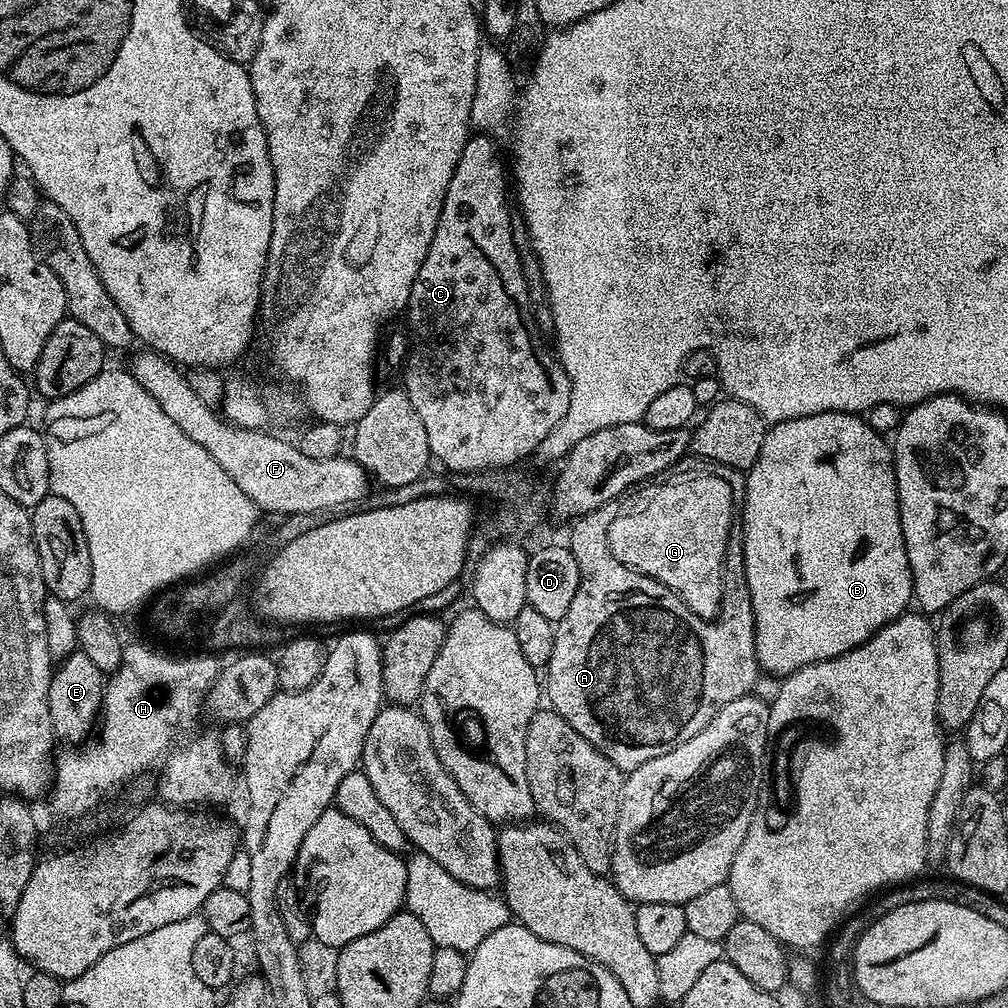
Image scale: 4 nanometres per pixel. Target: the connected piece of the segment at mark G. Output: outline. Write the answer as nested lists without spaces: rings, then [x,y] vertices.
[[[692,474],[687,478],[676,478],[673,484],[660,484],[648,492],[648,497],[641,502],[640,508],[633,512],[621,511],[610,522],[608,541],[610,550],[618,562],[632,568],[635,572],[654,578],[659,584],[665,584],[674,595],[682,598],[686,606],[703,620],[711,621],[719,616],[724,602],[724,555],[728,545],[728,535],[734,526],[732,507],[734,501],[730,486],[722,478],[703,474]]]

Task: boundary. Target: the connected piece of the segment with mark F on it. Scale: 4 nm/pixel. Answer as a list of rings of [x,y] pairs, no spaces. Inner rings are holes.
[[[139,351],[132,356],[132,365],[130,365],[132,377],[154,398],[154,402],[158,402],[158,406],[162,406],[162,410],[166,410],[167,416],[174,421],[174,426],[178,426],[178,430],[182,430],[182,434],[186,434],[190,442],[198,442],[198,446],[202,446],[202,450],[206,450],[210,458],[214,458],[214,462],[218,462],[218,466],[222,466],[222,470],[226,470],[226,474],[230,474],[230,478],[238,482],[242,494],[246,494],[246,498],[254,501],[261,513],[314,512],[324,514],[327,508],[340,508],[343,504],[352,504],[367,494],[370,477],[356,459],[344,454],[323,458],[322,461],[308,458],[302,454],[300,447],[293,441],[291,444],[290,441],[283,440],[280,436],[271,436],[271,431],[239,428],[236,424],[227,423],[223,415],[218,414],[217,409],[206,406],[205,402],[194,394],[187,375],[173,361],[166,356],[161,356],[158,352]]]

